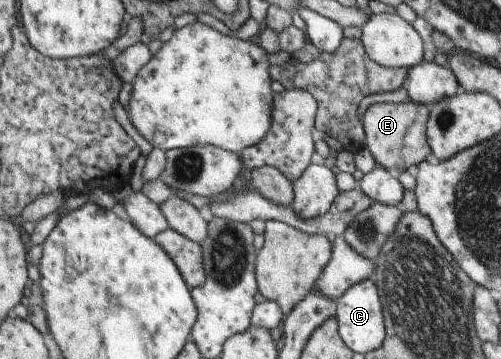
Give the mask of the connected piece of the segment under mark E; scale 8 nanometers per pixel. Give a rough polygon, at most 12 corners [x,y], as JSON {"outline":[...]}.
{"outline":[[372,103],[360,120],[377,166],[413,170],[431,153],[426,104]]}

